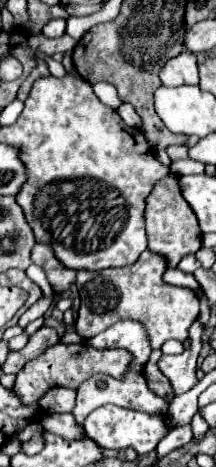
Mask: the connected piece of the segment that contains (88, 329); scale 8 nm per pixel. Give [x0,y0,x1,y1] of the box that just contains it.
[76,251,198,349]

